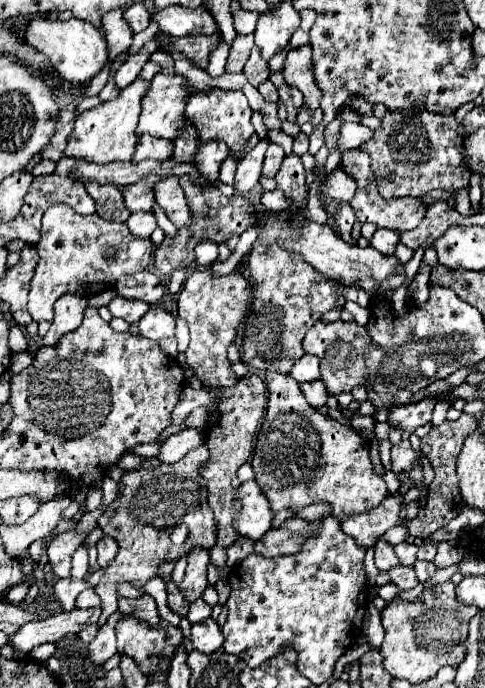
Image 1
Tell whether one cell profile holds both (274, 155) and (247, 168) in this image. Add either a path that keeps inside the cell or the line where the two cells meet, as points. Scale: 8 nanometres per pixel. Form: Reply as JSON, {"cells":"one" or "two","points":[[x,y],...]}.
{"cells":"two","points":[[262,175],[264,157],[269,147],[269,141]]}

